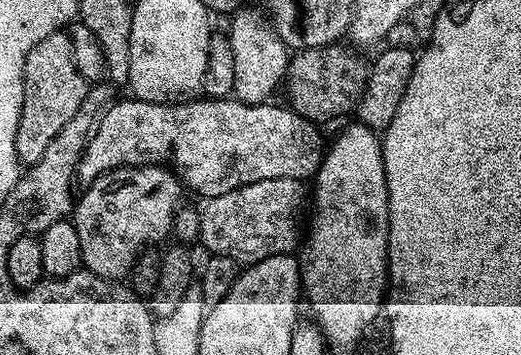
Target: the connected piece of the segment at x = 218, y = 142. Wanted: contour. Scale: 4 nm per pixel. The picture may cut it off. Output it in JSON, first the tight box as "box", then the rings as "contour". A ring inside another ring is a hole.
{"box":[76,96,324,200],"contour":[[[133,96],[127,98],[127,102],[111,101],[97,119],[77,166],[76,178],[79,183],[95,182],[101,174],[107,174],[109,170],[121,170],[123,166],[161,166],[169,163],[171,158],[174,161],[173,173],[189,189],[191,186],[196,193],[203,194],[203,199],[209,200],[224,196],[224,192],[232,192],[241,186],[256,184],[256,180],[310,180],[322,167],[324,142],[322,146],[322,134],[318,131],[321,129],[300,117],[289,105],[274,106],[270,102],[261,102],[253,106],[239,102],[233,96],[202,96],[197,100],[183,100],[173,104],[142,102]]]}

